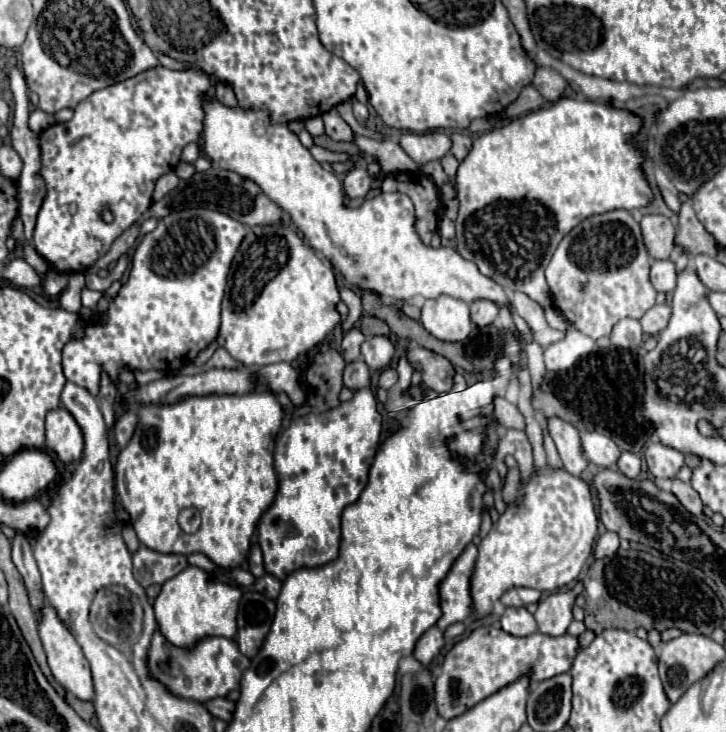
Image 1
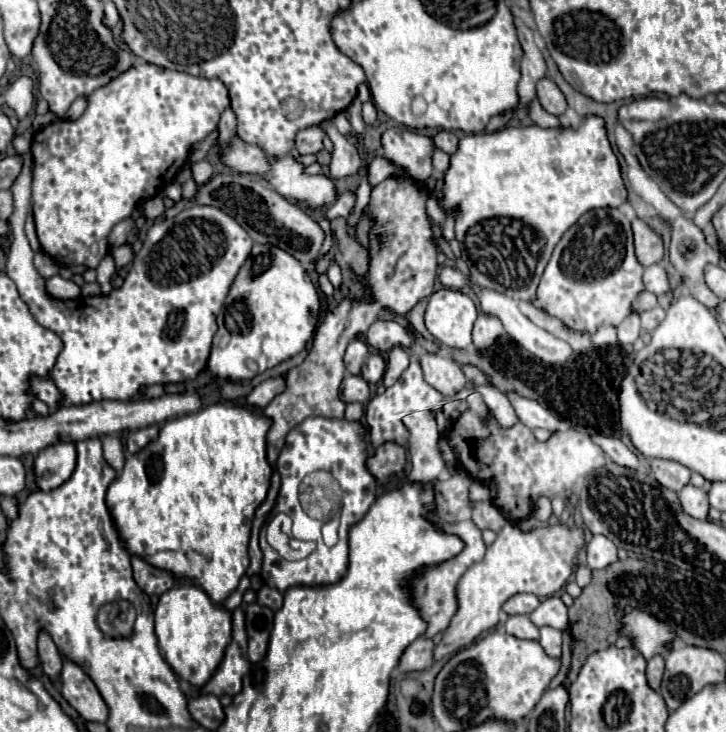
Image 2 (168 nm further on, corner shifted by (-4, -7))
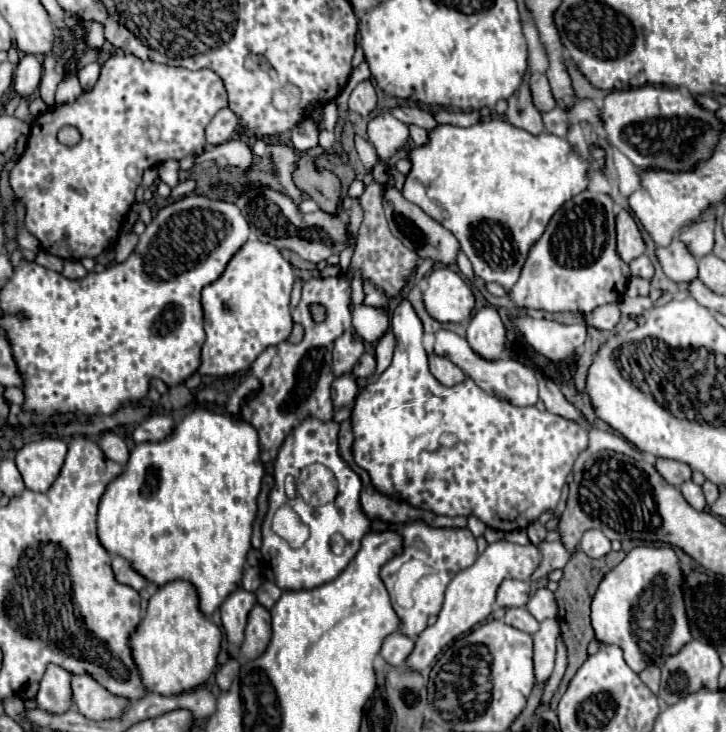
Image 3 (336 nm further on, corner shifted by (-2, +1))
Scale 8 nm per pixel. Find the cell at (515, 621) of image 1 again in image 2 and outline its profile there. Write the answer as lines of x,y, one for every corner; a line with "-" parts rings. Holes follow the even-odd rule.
509,616
505,622
507,634
515,638
525,638
525,640
539,640
539,630
537,626
529,620
529,616

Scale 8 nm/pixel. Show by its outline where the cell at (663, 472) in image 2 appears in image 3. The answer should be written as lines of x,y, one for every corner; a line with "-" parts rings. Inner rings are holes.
657,458
655,468
671,486
681,486
681,482
691,480
691,468
683,462
669,460
669,458

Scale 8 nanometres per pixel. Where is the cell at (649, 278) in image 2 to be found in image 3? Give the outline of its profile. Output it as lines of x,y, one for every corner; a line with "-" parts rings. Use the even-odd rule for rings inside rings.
645,254
639,256
639,258
635,258
629,266
631,266
631,274
633,274
633,276
639,276
639,278
651,280
653,274
655,274
655,268
653,268
651,260
649,260

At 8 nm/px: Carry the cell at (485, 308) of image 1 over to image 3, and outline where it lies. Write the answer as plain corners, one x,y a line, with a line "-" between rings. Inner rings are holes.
485,306
467,324
469,346
485,360
497,360
505,350
505,326
493,306

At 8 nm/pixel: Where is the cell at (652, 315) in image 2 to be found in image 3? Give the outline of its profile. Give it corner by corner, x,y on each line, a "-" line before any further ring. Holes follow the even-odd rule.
625,296
625,300
621,302
621,312
623,314
627,314
629,318
637,318
639,314
643,314
645,310
651,310
653,308
653,300
651,298
641,298
641,296
637,296
637,298
627,298

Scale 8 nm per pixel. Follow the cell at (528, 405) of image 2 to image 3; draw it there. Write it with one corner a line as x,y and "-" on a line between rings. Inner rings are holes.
439,330
435,334
435,352
439,356
449,358
453,364
457,364
469,378
473,378
473,382
483,388
485,392
489,392
491,396
497,396
513,406
537,406
539,402
539,386
537,386
537,378
535,372
529,370
529,366
521,366
519,362
513,362
511,358
503,358
503,360
485,360
481,358
477,352
471,350
469,342
449,330

